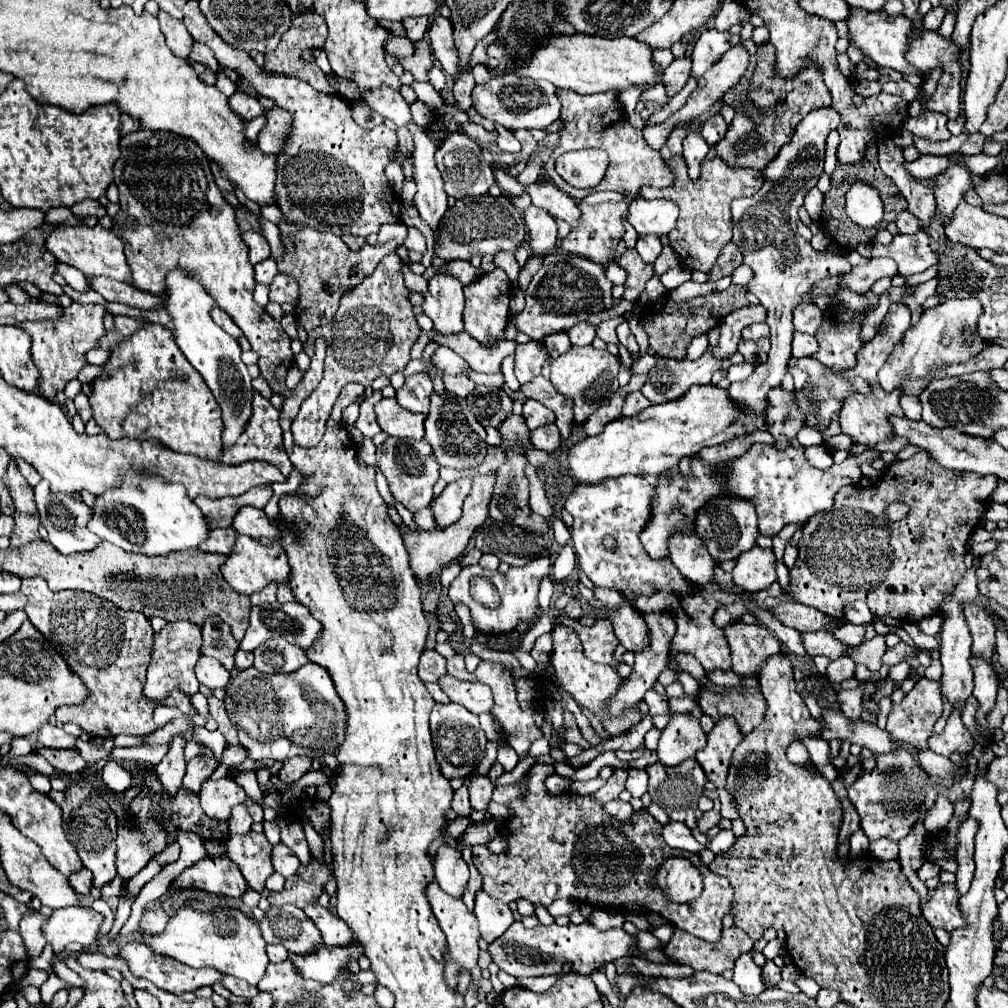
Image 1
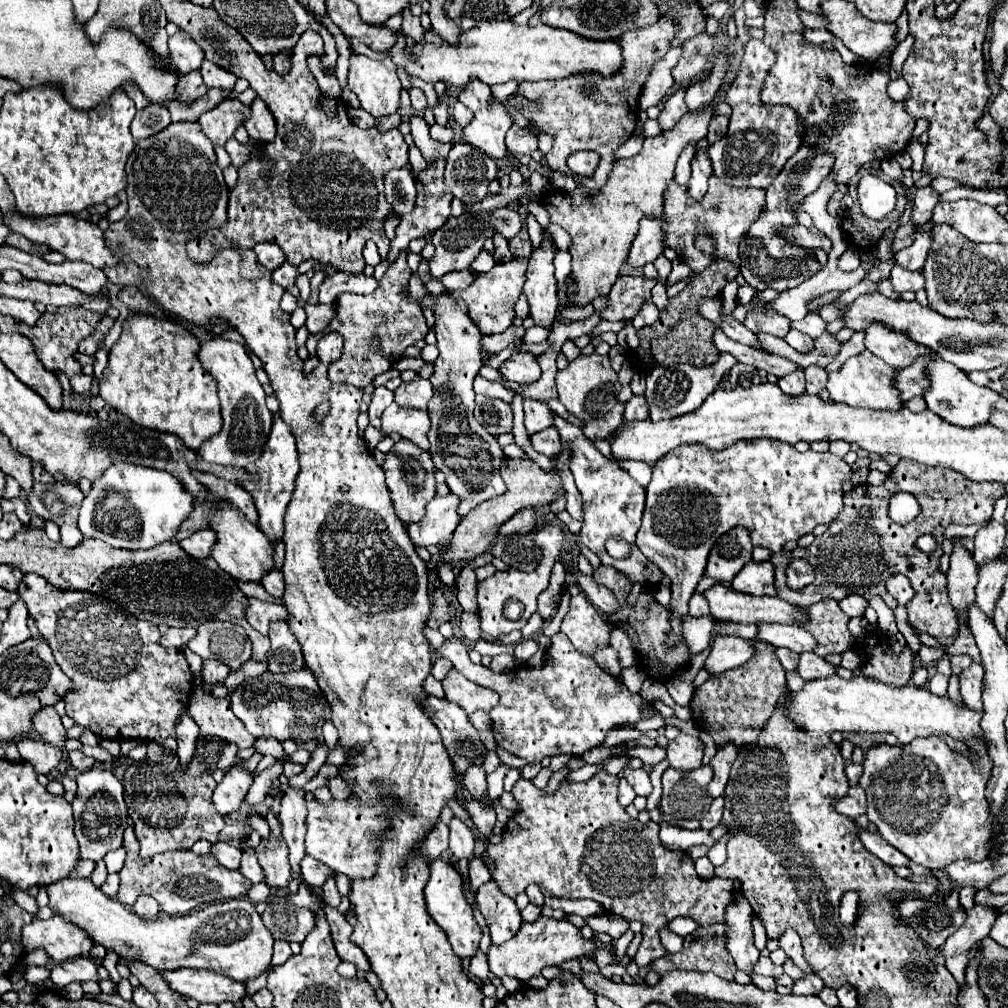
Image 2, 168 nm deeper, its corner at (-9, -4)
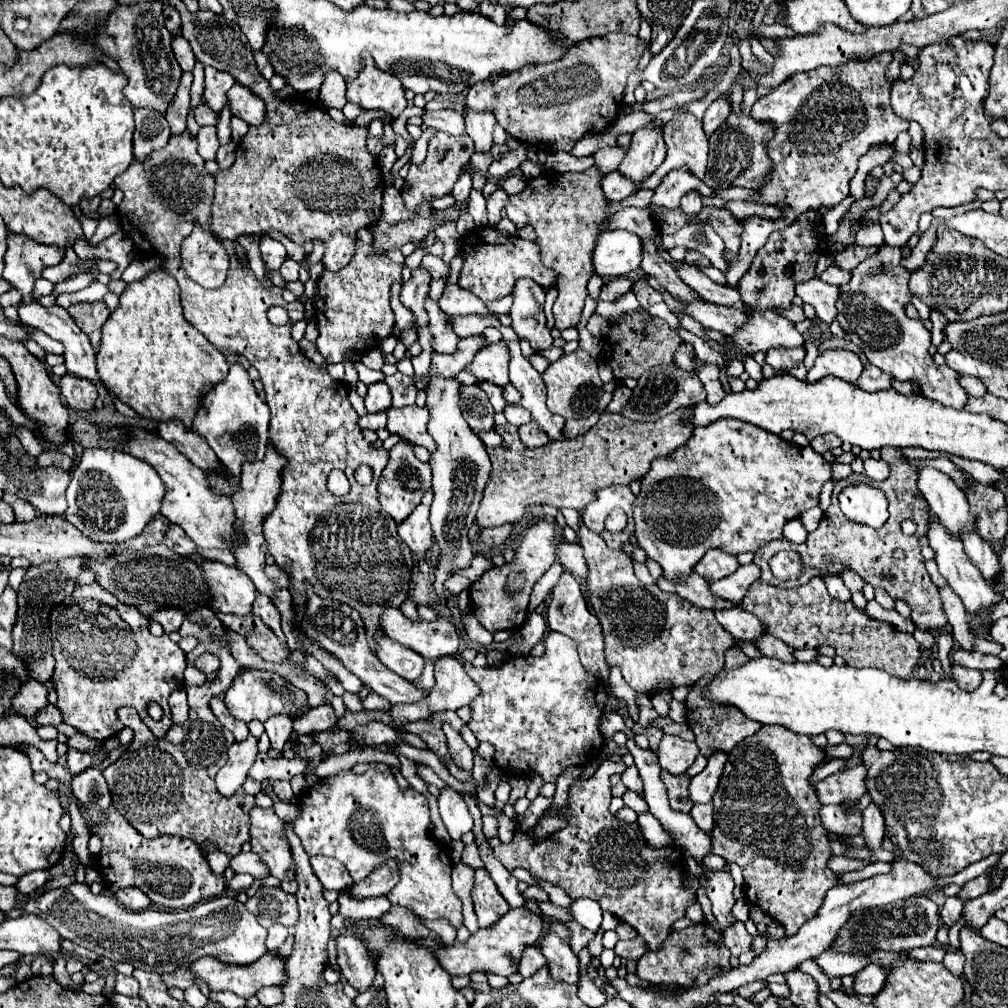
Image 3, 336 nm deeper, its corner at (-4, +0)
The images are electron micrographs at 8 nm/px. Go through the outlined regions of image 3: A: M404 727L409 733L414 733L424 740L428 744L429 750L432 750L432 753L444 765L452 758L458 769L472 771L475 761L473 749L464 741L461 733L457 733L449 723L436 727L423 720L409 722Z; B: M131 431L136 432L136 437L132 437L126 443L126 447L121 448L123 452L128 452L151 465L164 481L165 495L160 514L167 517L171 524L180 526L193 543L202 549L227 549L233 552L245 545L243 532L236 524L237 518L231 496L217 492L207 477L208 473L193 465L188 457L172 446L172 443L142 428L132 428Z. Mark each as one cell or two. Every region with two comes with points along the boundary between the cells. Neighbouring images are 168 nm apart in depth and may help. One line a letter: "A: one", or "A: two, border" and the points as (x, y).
A: two, border (442, 727), (448, 753), (451, 757)
B: one

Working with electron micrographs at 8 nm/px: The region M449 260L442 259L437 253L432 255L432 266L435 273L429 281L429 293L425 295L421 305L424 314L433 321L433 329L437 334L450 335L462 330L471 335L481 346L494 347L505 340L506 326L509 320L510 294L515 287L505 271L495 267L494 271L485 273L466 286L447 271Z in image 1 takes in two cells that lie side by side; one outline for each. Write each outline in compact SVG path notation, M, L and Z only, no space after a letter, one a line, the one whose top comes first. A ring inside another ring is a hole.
M437 253L432 255L435 273L429 281L429 293L421 305L424 314L433 321L437 334L457 334L464 330L463 310L465 295L462 282L447 271L449 260Z
M495 267L494 271L485 273L466 286L463 286L465 295L465 307L463 310L464 331L471 335L481 346L494 347L500 341L505 340L506 326L509 320L510 294L515 289L505 271Z

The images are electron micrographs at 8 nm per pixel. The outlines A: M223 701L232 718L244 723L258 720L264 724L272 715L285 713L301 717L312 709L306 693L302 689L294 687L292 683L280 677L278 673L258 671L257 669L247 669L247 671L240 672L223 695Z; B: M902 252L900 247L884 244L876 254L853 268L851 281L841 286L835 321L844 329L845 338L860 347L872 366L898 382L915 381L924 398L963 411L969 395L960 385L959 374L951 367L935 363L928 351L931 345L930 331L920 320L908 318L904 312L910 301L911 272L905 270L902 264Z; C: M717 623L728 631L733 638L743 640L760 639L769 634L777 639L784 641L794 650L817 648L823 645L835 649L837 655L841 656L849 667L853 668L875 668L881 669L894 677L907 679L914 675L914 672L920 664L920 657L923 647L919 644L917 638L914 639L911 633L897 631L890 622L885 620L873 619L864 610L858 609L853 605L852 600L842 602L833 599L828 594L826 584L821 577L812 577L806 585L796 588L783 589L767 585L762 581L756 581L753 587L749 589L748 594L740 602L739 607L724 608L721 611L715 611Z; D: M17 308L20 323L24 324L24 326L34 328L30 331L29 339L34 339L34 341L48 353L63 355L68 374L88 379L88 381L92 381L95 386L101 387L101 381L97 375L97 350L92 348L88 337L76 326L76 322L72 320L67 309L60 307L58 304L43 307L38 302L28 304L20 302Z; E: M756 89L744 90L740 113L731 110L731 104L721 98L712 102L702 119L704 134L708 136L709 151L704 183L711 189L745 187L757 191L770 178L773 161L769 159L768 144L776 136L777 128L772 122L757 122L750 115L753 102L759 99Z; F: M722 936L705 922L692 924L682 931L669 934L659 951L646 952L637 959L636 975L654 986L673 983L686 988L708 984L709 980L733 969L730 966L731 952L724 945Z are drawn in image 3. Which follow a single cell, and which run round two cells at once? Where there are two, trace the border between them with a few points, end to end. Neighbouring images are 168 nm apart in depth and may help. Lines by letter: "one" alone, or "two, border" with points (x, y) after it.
A: one
B: one
C: two, border (738, 607), (751, 611), (764, 623), (768, 633)
D: two, border (34, 328), (40, 329), (57, 340), (62, 346), (63, 354)
E: two, border (731, 110), (724, 122), (708, 136)
F: one

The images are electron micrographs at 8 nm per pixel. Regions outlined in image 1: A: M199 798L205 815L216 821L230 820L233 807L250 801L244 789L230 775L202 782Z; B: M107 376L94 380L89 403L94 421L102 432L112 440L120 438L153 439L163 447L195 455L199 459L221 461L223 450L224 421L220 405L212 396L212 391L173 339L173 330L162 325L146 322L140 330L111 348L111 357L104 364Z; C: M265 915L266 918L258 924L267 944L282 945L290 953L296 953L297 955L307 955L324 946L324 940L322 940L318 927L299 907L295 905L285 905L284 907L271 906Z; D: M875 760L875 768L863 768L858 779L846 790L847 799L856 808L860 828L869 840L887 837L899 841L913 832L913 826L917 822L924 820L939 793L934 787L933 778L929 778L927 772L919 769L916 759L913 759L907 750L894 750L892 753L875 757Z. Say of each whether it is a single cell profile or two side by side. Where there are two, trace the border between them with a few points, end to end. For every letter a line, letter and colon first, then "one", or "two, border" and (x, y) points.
A: one
B: one
C: one
D: one

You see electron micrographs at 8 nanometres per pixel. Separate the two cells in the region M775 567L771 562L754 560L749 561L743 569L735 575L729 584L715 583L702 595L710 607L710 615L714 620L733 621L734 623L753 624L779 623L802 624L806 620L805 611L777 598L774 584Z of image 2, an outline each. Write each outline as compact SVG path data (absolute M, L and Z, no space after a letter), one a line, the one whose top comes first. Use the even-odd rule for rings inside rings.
M749 561L728 584L730 589L751 596L776 596L775 567L771 562Z
M715 583L703 594L710 607L710 615L714 620L733 621L734 623L753 624L779 623L779 624L802 624L806 620L805 611L800 611L796 606L776 596L751 596L730 589L728 584Z

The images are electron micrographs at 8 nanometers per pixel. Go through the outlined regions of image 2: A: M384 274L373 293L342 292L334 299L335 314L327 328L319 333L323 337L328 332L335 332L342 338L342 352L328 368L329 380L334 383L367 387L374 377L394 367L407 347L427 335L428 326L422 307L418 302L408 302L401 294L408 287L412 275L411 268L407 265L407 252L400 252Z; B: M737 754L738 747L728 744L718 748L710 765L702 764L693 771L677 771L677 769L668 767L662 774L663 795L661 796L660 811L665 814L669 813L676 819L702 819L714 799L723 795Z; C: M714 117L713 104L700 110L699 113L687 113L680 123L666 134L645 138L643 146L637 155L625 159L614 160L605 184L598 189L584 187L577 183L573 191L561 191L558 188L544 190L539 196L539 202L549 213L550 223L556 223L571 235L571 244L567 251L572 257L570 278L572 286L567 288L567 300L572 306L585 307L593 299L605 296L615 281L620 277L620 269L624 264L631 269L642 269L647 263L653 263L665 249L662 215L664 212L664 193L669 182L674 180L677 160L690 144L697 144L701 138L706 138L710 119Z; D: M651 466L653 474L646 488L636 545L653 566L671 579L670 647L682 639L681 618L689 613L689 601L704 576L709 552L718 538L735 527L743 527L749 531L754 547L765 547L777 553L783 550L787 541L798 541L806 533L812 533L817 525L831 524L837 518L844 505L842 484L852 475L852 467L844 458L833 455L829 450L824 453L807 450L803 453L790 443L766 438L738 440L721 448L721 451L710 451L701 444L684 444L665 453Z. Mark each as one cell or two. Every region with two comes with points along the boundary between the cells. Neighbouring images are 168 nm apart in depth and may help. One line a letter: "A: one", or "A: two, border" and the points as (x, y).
A: one
B: two, border (710, 765), (711, 777), (706, 791), (713, 799)
C: two, border (661, 218), (645, 217), (639, 223), (638, 230), (625, 254), (625, 263)
D: one

